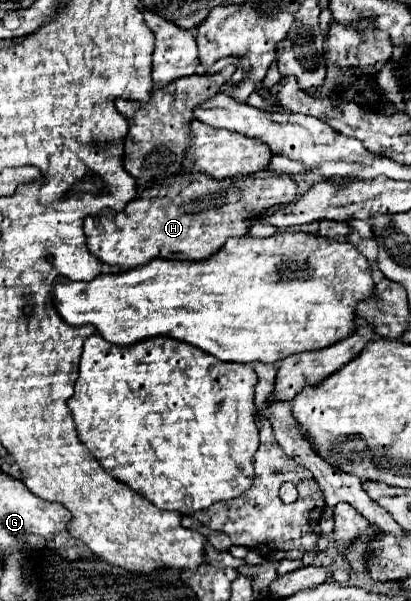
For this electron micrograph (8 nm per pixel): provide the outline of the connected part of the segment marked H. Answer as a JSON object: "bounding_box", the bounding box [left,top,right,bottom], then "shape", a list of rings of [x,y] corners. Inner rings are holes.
{"bounding_box":[85,171,297,271],"shape":[[[257,171],[253,175],[237,175],[221,181],[205,175],[187,175],[171,181],[171,189],[161,189],[165,187],[157,187],[155,195],[143,193],[143,197],[129,201],[123,211],[107,211],[85,219],[87,247],[101,263],[127,271],[155,257],[179,261],[207,259],[229,237],[247,235],[251,227],[249,217],[253,213],[263,213],[273,205],[291,203],[297,185],[289,175]]]}

